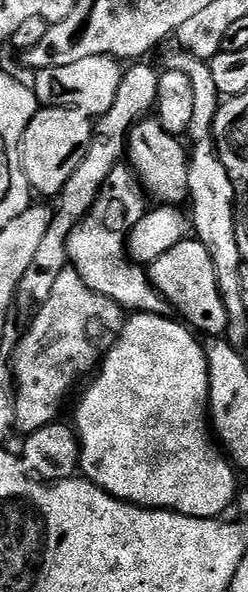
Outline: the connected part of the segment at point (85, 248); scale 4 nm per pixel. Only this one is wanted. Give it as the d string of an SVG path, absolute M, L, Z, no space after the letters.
M118 164L107 176L95 204L87 216L73 229L69 237L69 260L83 276L83 284L119 304L122 311L138 314L170 313L171 307L158 290L153 287L149 271L144 265L132 261L127 253L129 233L147 213L146 195L143 193L137 175L128 165Z

